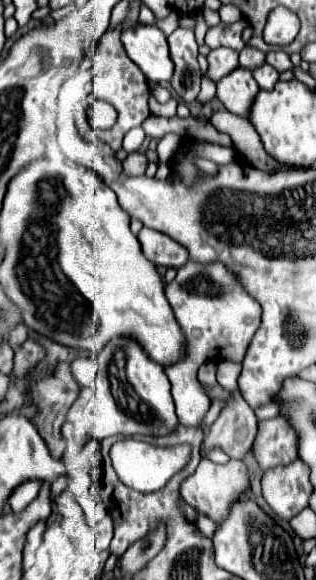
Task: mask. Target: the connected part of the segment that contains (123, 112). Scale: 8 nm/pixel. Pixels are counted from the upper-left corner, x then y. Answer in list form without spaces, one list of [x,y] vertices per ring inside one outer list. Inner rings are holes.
[[[124,23],[116,29],[116,31],[108,31],[104,33],[104,37],[96,43],[94,49],[90,49],[90,53],[86,55],[86,61],[90,61],[90,69],[94,73],[94,87],[96,87],[96,97],[102,101],[108,101],[116,111],[118,111],[118,121],[112,129],[100,131],[100,139],[104,139],[112,151],[120,151],[122,149],[122,139],[124,135],[132,129],[132,127],[140,127],[150,111],[148,111],[148,97],[150,97],[150,87],[146,77],[140,73],[140,69],[128,59],[128,55],[124,53],[124,47],[120,43],[120,31],[122,31]]]

